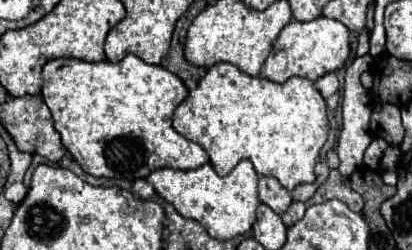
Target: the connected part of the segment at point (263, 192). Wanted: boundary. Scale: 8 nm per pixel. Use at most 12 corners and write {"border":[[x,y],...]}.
{"border":[[260,176],[260,200],[276,214],[292,204],[290,192],[274,176]]}

